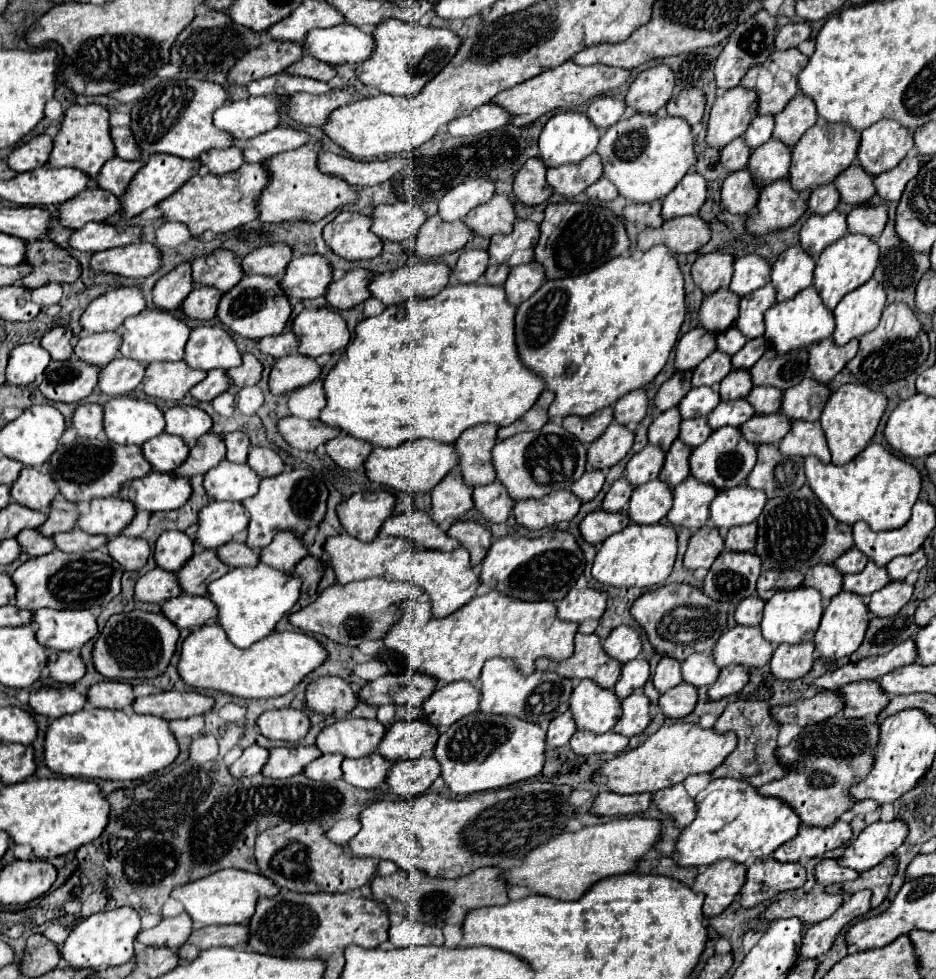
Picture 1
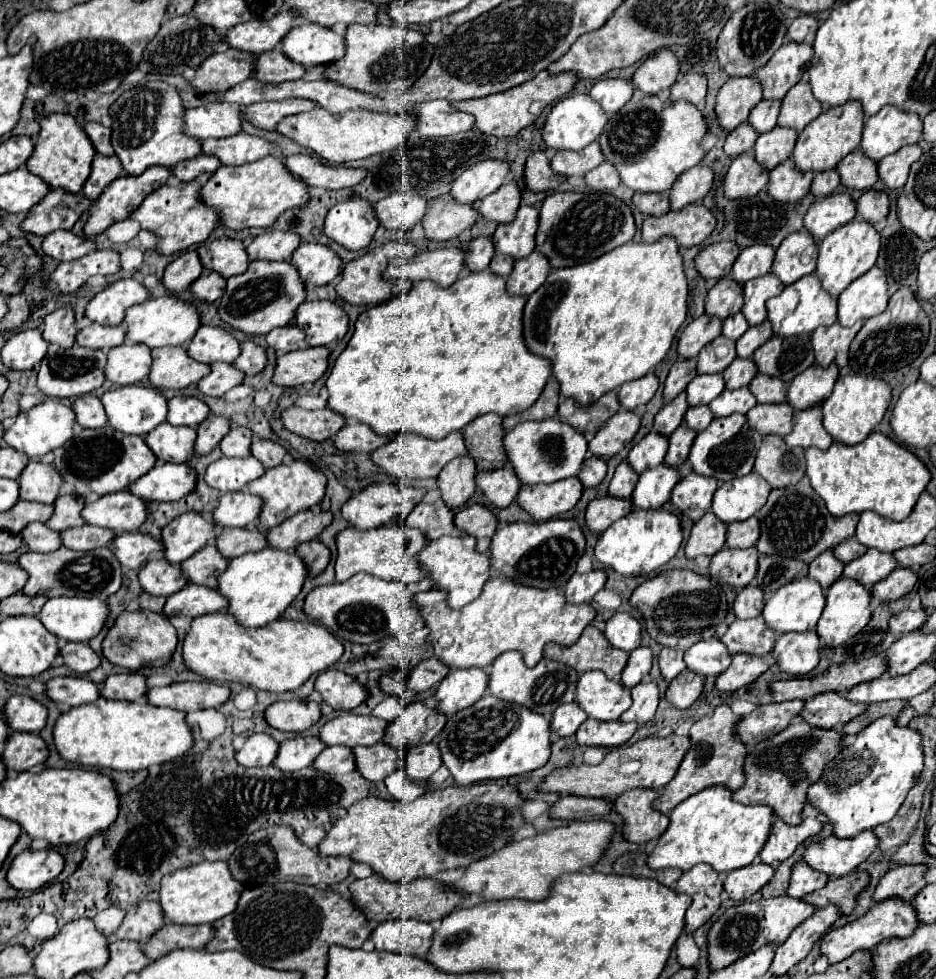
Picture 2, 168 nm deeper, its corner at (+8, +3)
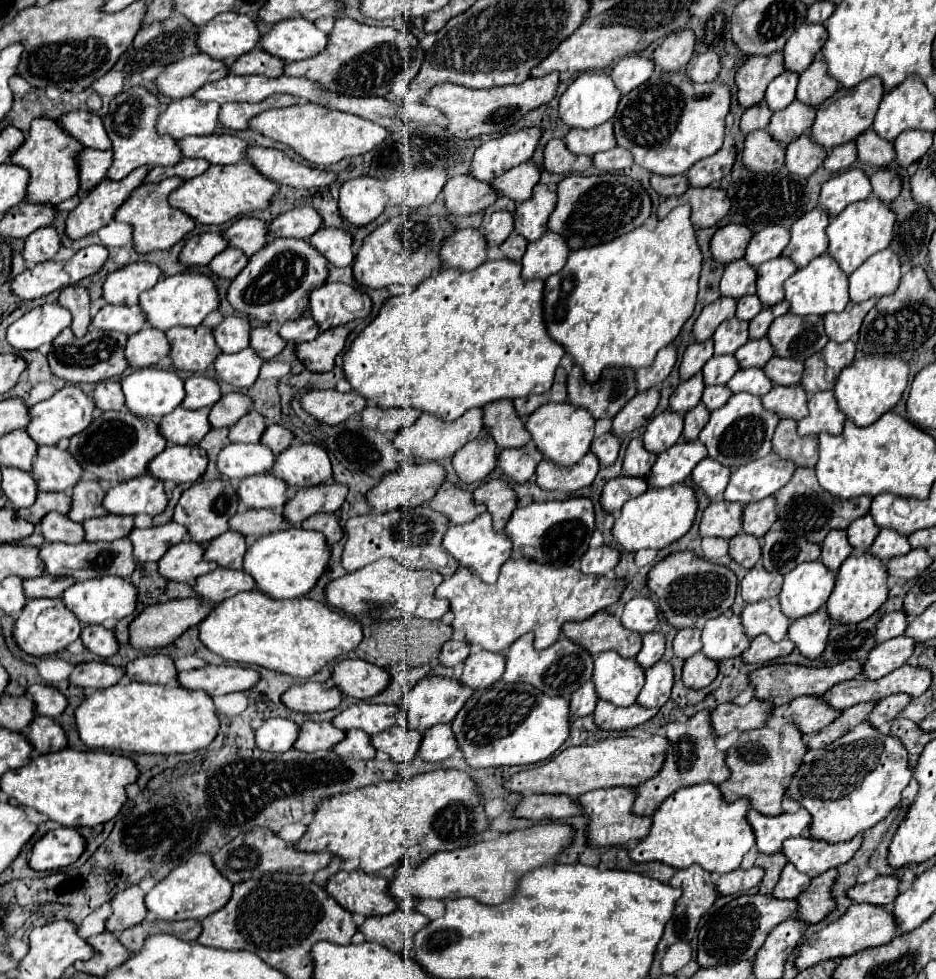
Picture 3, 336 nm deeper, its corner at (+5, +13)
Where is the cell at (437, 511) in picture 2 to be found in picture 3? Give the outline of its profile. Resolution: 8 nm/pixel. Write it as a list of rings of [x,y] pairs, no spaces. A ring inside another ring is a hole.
[[[445,483],[437,495],[431,499],[431,509],[445,515],[451,525],[463,525],[479,517],[485,507],[473,503],[471,493],[463,491],[451,483]]]

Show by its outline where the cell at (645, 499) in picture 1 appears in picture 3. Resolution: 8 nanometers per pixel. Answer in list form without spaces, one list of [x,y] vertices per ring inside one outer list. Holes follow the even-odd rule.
[[[677,441],[673,447],[663,451],[645,477],[647,485],[653,489],[663,489],[683,483],[691,475],[693,467],[707,457],[707,449],[703,449],[701,445],[703,443],[699,441]]]

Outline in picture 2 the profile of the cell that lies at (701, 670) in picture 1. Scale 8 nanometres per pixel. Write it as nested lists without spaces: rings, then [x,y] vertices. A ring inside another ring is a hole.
[[[714,637],[714,641],[700,641],[692,645],[686,651],[684,661],[690,671],[708,677],[708,675],[720,675],[724,669],[728,669],[732,655],[728,653],[720,637]]]

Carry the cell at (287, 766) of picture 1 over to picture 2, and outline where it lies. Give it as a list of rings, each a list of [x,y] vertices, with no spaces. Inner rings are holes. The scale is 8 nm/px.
[[[294,737],[280,743],[280,753],[274,765],[282,771],[298,771],[314,763],[314,759],[326,749],[320,737]]]

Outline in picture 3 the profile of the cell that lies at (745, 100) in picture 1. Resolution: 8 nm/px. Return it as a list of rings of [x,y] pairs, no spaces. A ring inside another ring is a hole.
[[[781,51],[767,57],[749,57],[737,69],[737,75],[735,75],[739,105],[743,109],[757,105],[763,99],[767,85],[783,71],[785,67],[783,67]]]

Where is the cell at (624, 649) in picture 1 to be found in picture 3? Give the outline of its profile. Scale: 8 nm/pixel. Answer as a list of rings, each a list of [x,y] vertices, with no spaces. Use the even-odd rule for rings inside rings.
[[[633,597],[629,603],[625,603],[619,619],[625,629],[645,635],[657,625],[657,607],[649,597]]]

